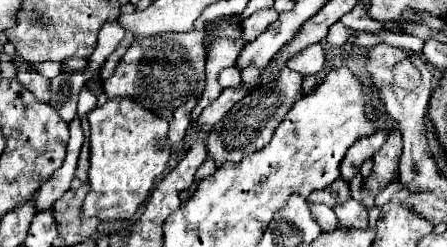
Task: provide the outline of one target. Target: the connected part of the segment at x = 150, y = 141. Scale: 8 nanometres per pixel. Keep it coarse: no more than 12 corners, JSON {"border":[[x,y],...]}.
{"border":[[128,97],[88,113],[82,213],[130,219],[170,159],[168,125]]}

